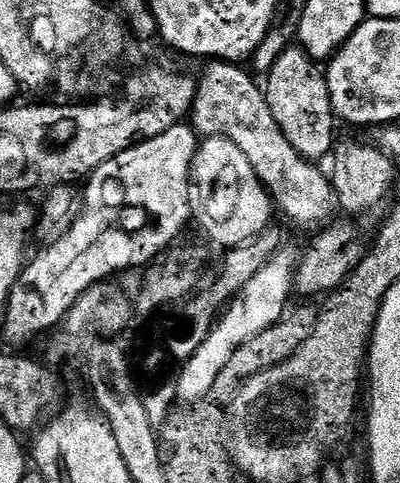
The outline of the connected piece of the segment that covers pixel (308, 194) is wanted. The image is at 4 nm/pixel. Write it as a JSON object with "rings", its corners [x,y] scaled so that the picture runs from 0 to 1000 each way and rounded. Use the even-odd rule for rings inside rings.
{"rings":[[[530,126],[490,164],[490,201],[475,259],[503,286],[555,282],[595,300],[648,375],[670,393],[683,422],[730,458],[770,470],[810,472],[833,460],[850,418],[823,364],[760,329],[695,265],[648,170],[638,172],[608,137]]]}

